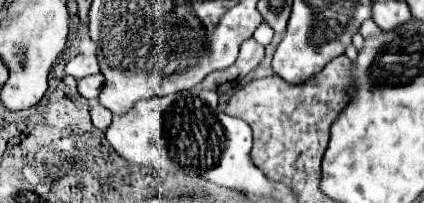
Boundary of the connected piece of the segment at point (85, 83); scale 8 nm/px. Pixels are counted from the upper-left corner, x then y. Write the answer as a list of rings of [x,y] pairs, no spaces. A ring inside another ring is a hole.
[[[97,73],[97,75],[91,75],[91,77],[79,79],[77,89],[79,89],[79,93],[81,93],[85,99],[97,99],[97,97],[99,97],[99,91],[101,91],[101,87],[103,87],[103,83],[105,83],[103,75]]]

